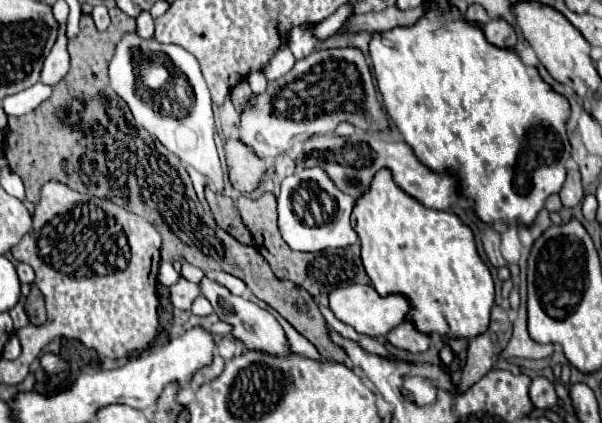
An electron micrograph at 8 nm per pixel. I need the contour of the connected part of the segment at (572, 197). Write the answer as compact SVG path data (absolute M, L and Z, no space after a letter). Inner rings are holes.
M571 170L567 174L567 180L559 192L559 198L563 202L565 208L573 208L577 204L581 204L583 200L583 188L581 188L581 174L577 170Z

